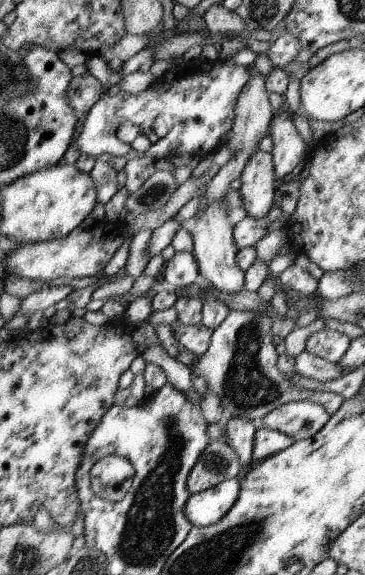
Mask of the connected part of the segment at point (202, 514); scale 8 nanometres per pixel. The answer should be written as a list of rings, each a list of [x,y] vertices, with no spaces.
[[[234,477],[191,494],[184,506],[186,520],[191,525],[199,527],[214,524],[234,504],[238,491],[239,480]]]

